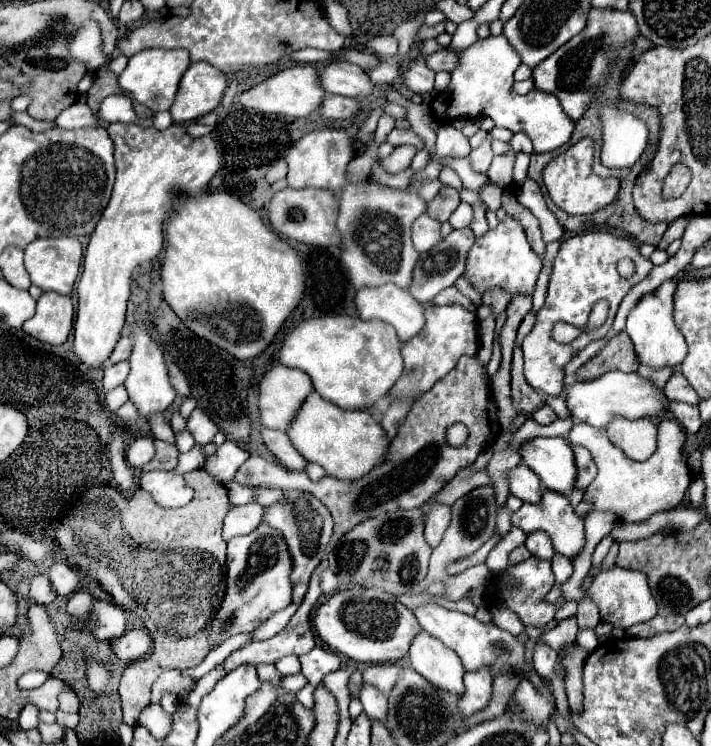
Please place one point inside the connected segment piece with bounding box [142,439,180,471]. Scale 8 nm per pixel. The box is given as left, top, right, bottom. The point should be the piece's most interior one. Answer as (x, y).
(166, 456)

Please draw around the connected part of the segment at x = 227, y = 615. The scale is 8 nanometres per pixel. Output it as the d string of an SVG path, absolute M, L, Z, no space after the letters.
M260 523L246 537L234 537L228 541L226 571L226 595L212 625L208 627L208 643L212 645L212 649L222 645L232 635L252 633L270 615L292 603L292 589L288 577L288 573L292 571L292 559L288 557L288 547L284 545L280 533L276 533L276 529L266 523Z

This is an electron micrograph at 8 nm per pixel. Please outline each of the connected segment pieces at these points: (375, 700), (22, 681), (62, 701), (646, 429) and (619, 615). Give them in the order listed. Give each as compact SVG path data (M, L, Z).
M364 685L358 693L358 699L362 701L364 705L364 713L368 717L374 717L374 719L380 719L384 721L384 713L386 713L386 697L382 691L378 691L376 687L372 685Z
M28 671L18 679L17 684L20 689L34 689L40 687L46 679L48 679L48 673L44 671Z
M68 687L59 696L59 709L67 713L75 713L79 710L80 702L74 691Z
M616 417L606 425L606 433L634 461L644 461L656 451L656 425L650 419Z
M620 567L600 571L590 585L590 597L600 609L600 621L620 629L628 629L632 625L650 621L658 611L656 601L652 601L652 593L648 589L648 577L640 571L628 571Z

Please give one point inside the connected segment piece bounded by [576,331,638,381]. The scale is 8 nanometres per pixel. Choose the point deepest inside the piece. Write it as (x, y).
(617, 355)

